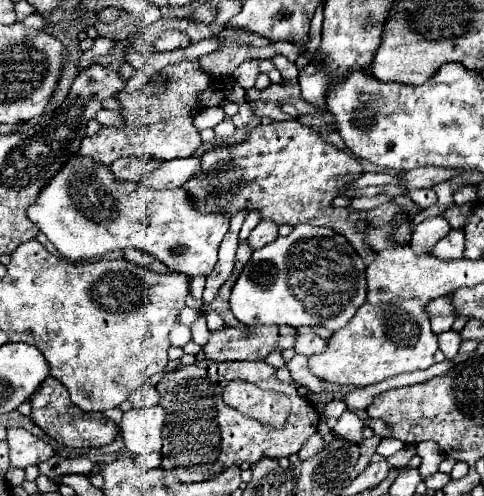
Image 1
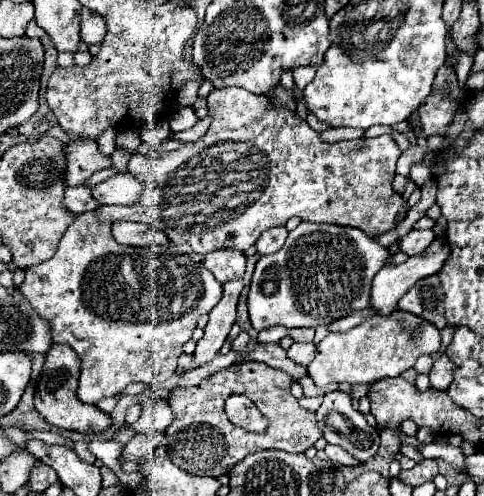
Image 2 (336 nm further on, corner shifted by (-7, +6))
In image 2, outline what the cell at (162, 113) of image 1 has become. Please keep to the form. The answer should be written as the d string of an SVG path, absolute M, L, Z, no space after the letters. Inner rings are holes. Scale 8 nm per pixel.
M71 142L63 152L67 158L65 186L81 186L97 170L111 166L111 158L99 152L97 142Z

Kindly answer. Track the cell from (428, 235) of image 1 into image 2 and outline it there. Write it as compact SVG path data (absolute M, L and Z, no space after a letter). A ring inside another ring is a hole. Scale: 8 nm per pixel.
M411 230L411 232L407 232L405 236L399 238L397 246L407 256L417 256L433 242L433 238L435 238L433 230Z

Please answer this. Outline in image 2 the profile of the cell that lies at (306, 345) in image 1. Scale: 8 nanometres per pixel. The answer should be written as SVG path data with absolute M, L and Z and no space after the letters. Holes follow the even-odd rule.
M295 342L289 350L287 350L287 356L295 362L295 364L301 364L301 366L307 366L313 362L313 356L315 356L315 344L313 342Z

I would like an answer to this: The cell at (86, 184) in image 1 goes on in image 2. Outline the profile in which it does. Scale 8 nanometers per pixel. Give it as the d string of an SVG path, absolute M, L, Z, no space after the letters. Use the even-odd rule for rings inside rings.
M217 250L205 256L207 270L213 272L213 276L225 284L229 280L243 278L245 274L245 256L237 250Z

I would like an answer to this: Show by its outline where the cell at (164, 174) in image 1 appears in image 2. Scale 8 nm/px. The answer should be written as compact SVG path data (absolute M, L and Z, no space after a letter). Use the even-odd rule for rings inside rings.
M115 174L109 180L93 186L93 198L101 206L113 206L113 204L125 204L131 206L139 200L139 194L143 194L141 182L133 174Z

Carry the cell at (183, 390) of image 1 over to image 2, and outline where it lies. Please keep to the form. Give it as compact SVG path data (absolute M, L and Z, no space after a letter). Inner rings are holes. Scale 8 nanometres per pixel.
M243 362L219 370L217 374L205 378L199 386L173 390L169 406L175 414L175 420L165 432L169 458L175 466L189 474L217 478L221 474L229 474L229 470L241 462L241 458L257 450L277 448L285 452L305 452L323 434L319 434L319 428L315 426L315 412L303 410L297 398L291 396L291 384L293 378L289 378L289 374L283 370L263 366L261 362ZM231 394L249 396L269 418L269 428L263 434L251 434L229 422L223 406Z

